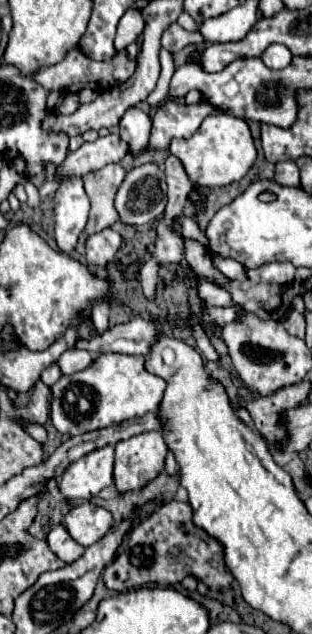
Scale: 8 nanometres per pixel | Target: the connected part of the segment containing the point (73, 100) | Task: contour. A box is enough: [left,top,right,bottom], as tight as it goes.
[59,93,79,115]

